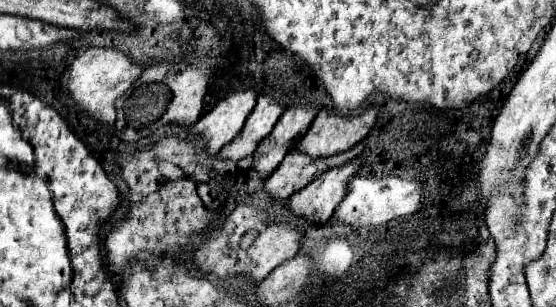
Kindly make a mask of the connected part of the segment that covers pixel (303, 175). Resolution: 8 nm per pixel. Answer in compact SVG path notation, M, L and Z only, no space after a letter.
M364 142L356 144L354 148L342 154L336 154L330 158L318 158L318 160L292 150L286 154L280 166L272 172L272 176L264 182L264 190L272 200L286 200L296 190L302 190L312 178L318 178L320 174L324 174L324 170L330 170L332 166L342 166L344 162L358 158L362 148L364 148Z

